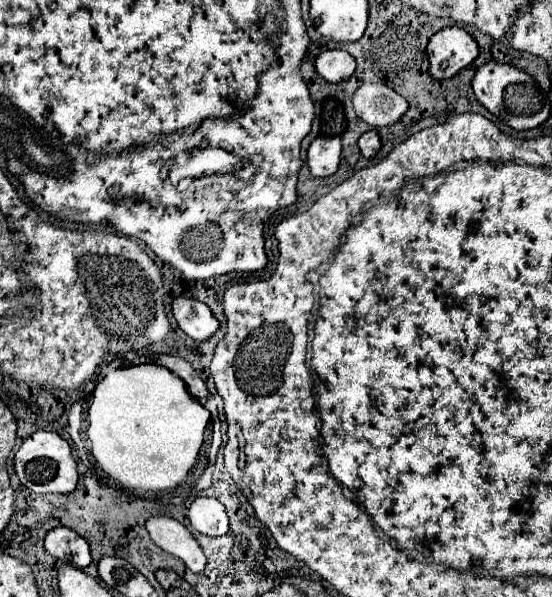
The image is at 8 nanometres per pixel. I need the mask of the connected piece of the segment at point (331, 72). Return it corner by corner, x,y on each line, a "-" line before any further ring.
330,49
318,55
316,59
316,71
328,79
330,83
346,81
356,69
354,57
344,49

